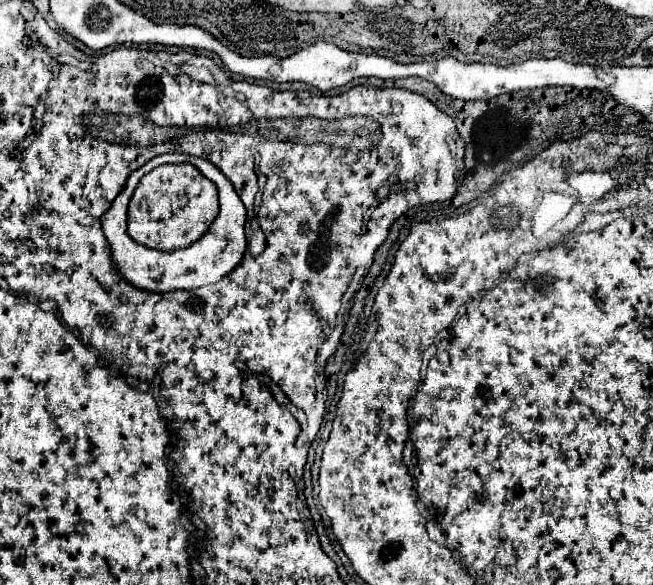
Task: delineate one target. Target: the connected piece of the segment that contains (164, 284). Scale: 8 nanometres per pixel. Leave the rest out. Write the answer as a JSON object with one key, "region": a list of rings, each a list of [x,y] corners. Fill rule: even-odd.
{"region":[[[170,152],[170,154],[152,158],[142,168],[138,168],[136,172],[130,174],[124,190],[116,196],[110,210],[102,216],[102,230],[104,230],[106,240],[110,242],[112,260],[116,264],[118,272],[126,278],[126,282],[130,282],[142,290],[148,290],[148,292],[172,292],[172,290],[194,290],[204,284],[214,284],[220,278],[224,278],[226,274],[230,274],[240,264],[240,260],[248,248],[248,240],[244,236],[244,222],[246,222],[246,208],[244,208],[242,200],[238,198],[232,182],[218,168],[214,168],[204,158]],[[182,162],[190,162],[192,166],[196,166],[202,172],[202,176],[206,176],[208,180],[212,180],[216,184],[218,194],[220,194],[220,212],[218,212],[216,220],[212,222],[208,232],[204,236],[200,236],[194,244],[190,244],[188,248],[174,250],[174,252],[158,252],[154,248],[146,248],[146,246],[134,242],[126,232],[126,210],[128,210],[128,202],[130,202],[140,178],[160,164],[182,164]]]}

